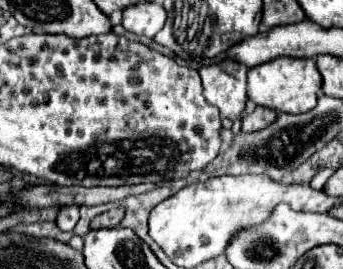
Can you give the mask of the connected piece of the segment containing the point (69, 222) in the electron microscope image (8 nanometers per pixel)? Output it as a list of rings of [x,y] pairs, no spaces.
[[[61,206],[57,214],[57,226],[61,230],[73,230],[79,220],[79,206]]]

